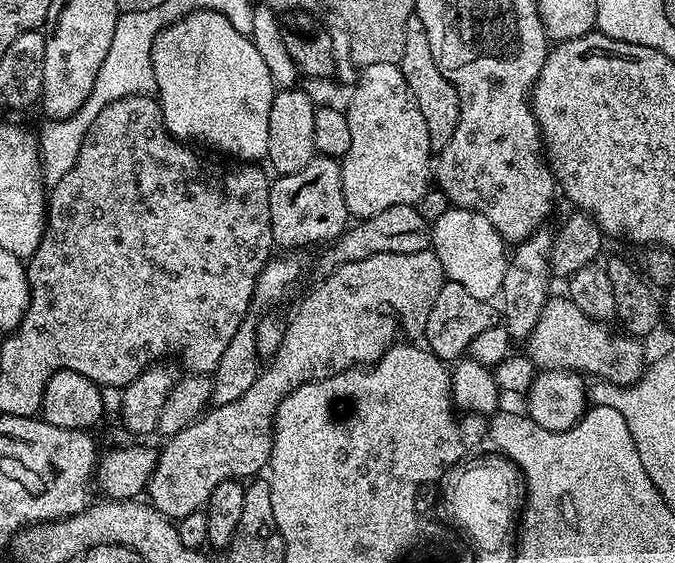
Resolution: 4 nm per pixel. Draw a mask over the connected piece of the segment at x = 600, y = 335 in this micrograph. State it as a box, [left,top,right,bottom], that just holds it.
[526,298,646,386]

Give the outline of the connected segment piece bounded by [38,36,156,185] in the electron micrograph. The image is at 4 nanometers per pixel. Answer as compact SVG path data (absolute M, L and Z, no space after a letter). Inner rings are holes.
M114 36L114 42L110 42L110 54L106 54L106 62L102 62L102 70L98 70L98 78L94 78L94 90L90 90L90 98L86 98L82 110L65 120L48 120L45 128L38 132L40 165L44 168L44 178L49 185L59 182L74 162L78 162L84 135L90 130L94 118L98 118L110 102L118 102L127 96L152 96L156 92L152 65L155 41L150 40L150 36Z

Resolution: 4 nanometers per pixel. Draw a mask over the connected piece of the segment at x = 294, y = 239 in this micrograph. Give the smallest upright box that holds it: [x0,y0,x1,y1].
[270,155,350,250]

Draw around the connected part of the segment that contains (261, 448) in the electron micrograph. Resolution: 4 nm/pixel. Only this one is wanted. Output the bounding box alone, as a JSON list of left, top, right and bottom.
[146,250,446,522]

